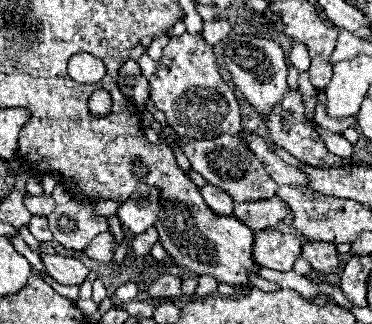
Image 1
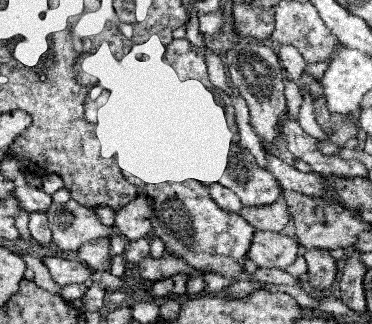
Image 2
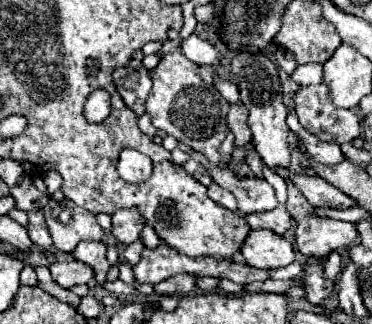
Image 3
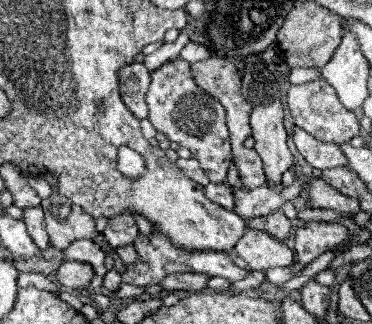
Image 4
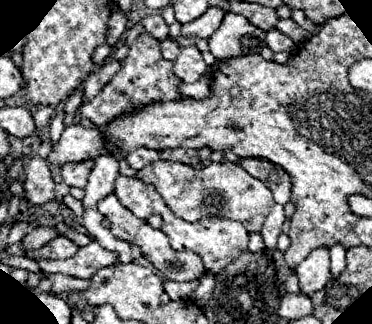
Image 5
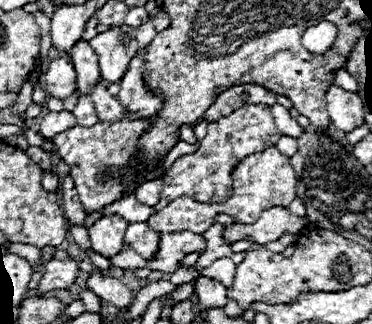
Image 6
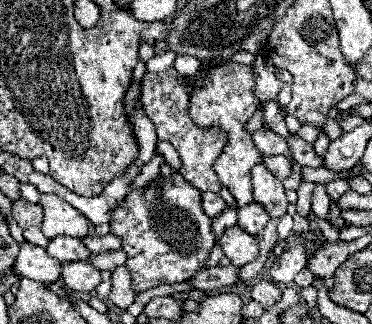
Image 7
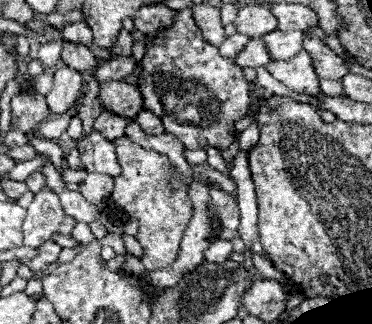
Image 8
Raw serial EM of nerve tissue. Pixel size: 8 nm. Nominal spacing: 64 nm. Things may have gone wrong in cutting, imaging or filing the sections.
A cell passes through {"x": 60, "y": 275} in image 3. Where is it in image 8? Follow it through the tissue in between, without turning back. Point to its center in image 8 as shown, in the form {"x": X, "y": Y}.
{"x": 253, "y": 20}

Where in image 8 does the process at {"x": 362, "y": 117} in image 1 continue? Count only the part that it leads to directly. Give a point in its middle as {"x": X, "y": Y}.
{"x": 1, "y": 222}

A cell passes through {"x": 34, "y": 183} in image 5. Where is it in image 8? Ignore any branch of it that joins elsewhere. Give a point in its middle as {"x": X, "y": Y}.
{"x": 67, "y": 84}

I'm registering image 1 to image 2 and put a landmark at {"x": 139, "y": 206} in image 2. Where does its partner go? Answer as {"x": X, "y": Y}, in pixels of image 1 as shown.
{"x": 139, "y": 202}

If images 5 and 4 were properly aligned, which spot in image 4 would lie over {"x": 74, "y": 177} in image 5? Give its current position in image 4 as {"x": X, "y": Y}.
{"x": 278, "y": 227}

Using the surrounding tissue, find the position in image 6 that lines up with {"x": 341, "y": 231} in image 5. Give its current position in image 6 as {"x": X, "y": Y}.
{"x": 330, "y": 69}

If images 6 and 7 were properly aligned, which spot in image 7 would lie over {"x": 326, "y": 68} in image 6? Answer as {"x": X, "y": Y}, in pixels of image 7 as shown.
{"x": 118, "y": 10}

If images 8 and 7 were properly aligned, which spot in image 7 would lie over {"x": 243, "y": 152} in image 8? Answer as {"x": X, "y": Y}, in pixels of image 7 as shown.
{"x": 128, "y": 156}

